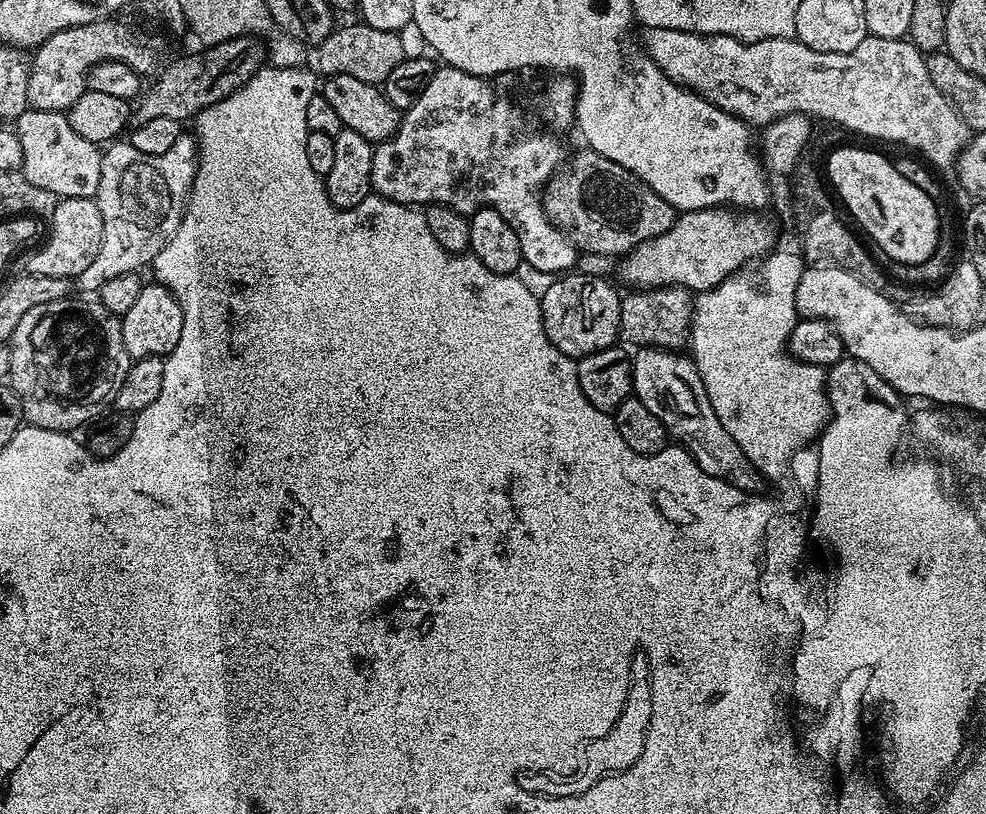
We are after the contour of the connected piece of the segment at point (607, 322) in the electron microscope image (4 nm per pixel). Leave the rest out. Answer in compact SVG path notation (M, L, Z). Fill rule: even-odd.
M580 271L553 279L556 281L538 296L546 338L554 347L562 350L562 354L573 358L613 347L620 334L621 293L616 293L602 277L587 276Z

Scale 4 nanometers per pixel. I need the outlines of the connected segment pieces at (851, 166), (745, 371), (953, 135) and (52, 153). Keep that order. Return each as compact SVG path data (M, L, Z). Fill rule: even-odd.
M840 146L829 154L824 172L851 216L890 259L915 267L937 253L937 201L899 174L891 159L866 148Z
M773 250L763 257L760 266L760 272L753 276L748 270L741 270L734 276L727 276L717 288L701 292L695 297L690 333L692 361L703 380L728 380L728 392L736 392L736 388L740 388L740 392L760 392L760 400L764 400L764 404L796 404L796 408L804 412L804 428L816 429L820 420L808 420L808 416L824 416L821 405L828 399L825 369L795 360L786 351L788 336L798 319L796 290L800 285L800 277L806 271L805 261L799 251Z
M664 27L644 28L643 36L640 37L641 47L644 49L652 61L662 70L664 74L675 84L680 84L685 88L691 89L696 92L700 97L706 98L714 106L719 109L730 113L731 116L736 116L752 126L765 126L771 120L777 120L779 117L788 114L805 114L813 119L818 120L834 120L842 127L868 136L870 138L882 138L888 142L898 142L904 146L908 146L920 153L918 153L927 163L932 162L934 165L944 168L951 167L956 157L959 156L961 149L967 144L970 136L970 131L967 125L961 120L957 110L950 100L936 88L930 74L928 74L925 55L920 49L913 46L912 42L904 39L888 39L878 38L877 36L869 34L866 39L854 48L853 51L843 52L842 54L827 53L825 51L812 50L800 40L785 37L785 36L772 36L766 39L760 39L758 42L745 43L743 40L735 39L730 35L699 35L696 32L670 30Z
M29 108L14 121L18 142L22 142L22 171L26 182L50 190L58 198L92 198L98 190L101 149L82 138L70 126L64 112Z

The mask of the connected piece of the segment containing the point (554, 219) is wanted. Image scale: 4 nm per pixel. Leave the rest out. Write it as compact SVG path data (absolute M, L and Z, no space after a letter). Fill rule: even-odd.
M597 152L592 158L596 158L594 172L582 182L578 190L580 194L556 200L556 204L552 204L554 208L544 206L544 213L553 226L564 231L581 253L621 257L631 248L670 230L678 212L670 206L670 202L666 202L666 198L654 194L646 182L630 174L630 170L618 166L618 162L610 162L610 158Z

